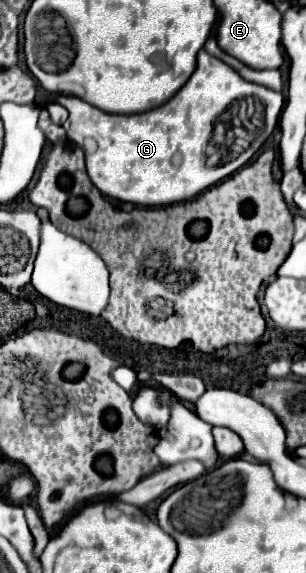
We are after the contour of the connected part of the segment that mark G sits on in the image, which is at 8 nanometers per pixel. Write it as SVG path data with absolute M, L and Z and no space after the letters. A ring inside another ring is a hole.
M200 50L196 58L196 70L190 76L190 80L178 90L178 94L154 110L124 116L124 114L102 112L76 96L60 94L58 102L66 106L66 110L70 112L70 118L66 120L63 127L67 137L84 150L86 170L92 184L108 198L132 202L138 206L168 206L168 204L184 202L198 196L206 188L214 186L222 178L234 174L266 142L282 110L280 92L274 92L260 84L246 82L234 68L210 56L206 50ZM248 96L254 96L252 100L260 108L258 110L260 120L254 120L256 118L254 114L246 118L248 128L244 126L244 122L240 122L236 128L232 126L232 130L224 130L222 134L216 136L216 124L220 120L228 120L226 108L234 100L238 104L240 102L244 104ZM86 140L94 140L94 148L90 148ZM206 156L210 164L218 164L218 166L208 166Z

